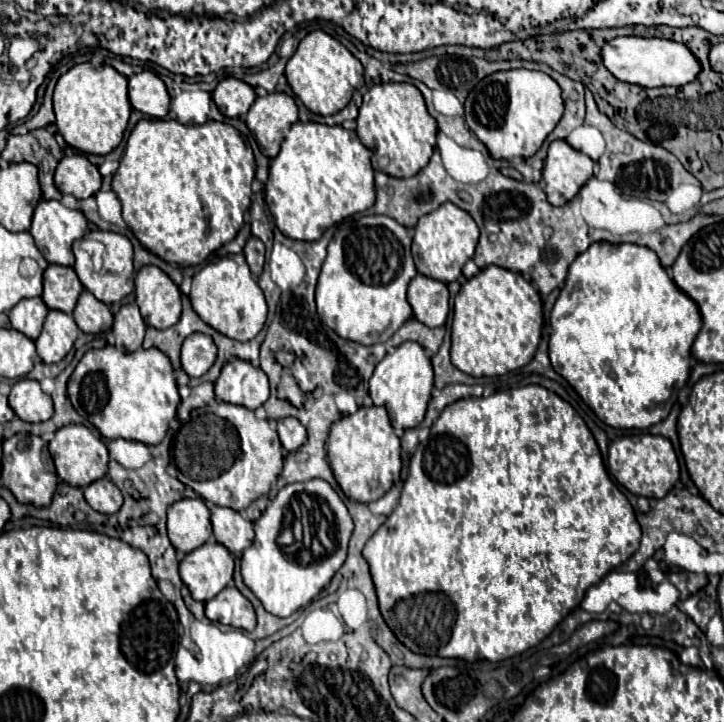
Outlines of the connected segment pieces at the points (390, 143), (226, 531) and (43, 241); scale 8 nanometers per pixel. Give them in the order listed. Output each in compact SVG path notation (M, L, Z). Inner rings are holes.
M383 83L371 87L359 109L357 135L361 143L371 151L373 169L379 169L391 177L413 177L431 159L435 149L437 121L429 115L421 91L411 83ZM389 157L387 167L379 167L379 159Z
M207 505L211 511L211 525L215 539L225 545L233 555L241 555L253 541L253 523L247 521L239 511L229 507Z
M41 199L39 205L35 207L33 223L31 223L29 233L33 235L37 249L45 255L45 259L47 259L49 263L69 265L69 267L71 267L71 265L75 263L71 245L73 245L73 241L81 239L81 237L87 233L87 219L85 219L85 215L83 215L81 211L69 209L69 207L65 207L61 201L47 201L47 199Z

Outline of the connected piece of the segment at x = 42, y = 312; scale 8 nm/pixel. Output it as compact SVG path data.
M41 297L23 299L9 311L11 327L21 331L23 335L27 335L29 339L37 339L37 335L41 333L47 311L49 309L47 309L47 305L43 303Z

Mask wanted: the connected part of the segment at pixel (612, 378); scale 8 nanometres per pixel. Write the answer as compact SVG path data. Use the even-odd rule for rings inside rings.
M599 241L569 265L565 289L551 311L551 325L551 365L595 415L615 429L647 429L669 415L675 393L687 383L691 345L701 331L703 319L697 303L671 281L651 249L635 243L613 245Z

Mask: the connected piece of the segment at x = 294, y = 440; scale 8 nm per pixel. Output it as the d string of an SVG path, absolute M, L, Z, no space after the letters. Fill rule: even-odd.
M283 417L277 421L277 433L281 439L281 445L287 451L295 451L307 441L307 431L305 427L295 419L295 417Z

